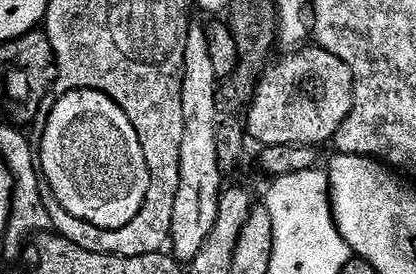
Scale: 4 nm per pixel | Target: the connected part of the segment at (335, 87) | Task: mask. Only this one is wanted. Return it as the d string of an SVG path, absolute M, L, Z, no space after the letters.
M306 46L292 54L282 55L282 60L270 63L264 76L257 83L257 93L249 104L247 136L250 141L258 140L261 146L280 144L328 145L333 135L343 126L347 114L353 109L353 75L347 65L335 54L316 46Z

